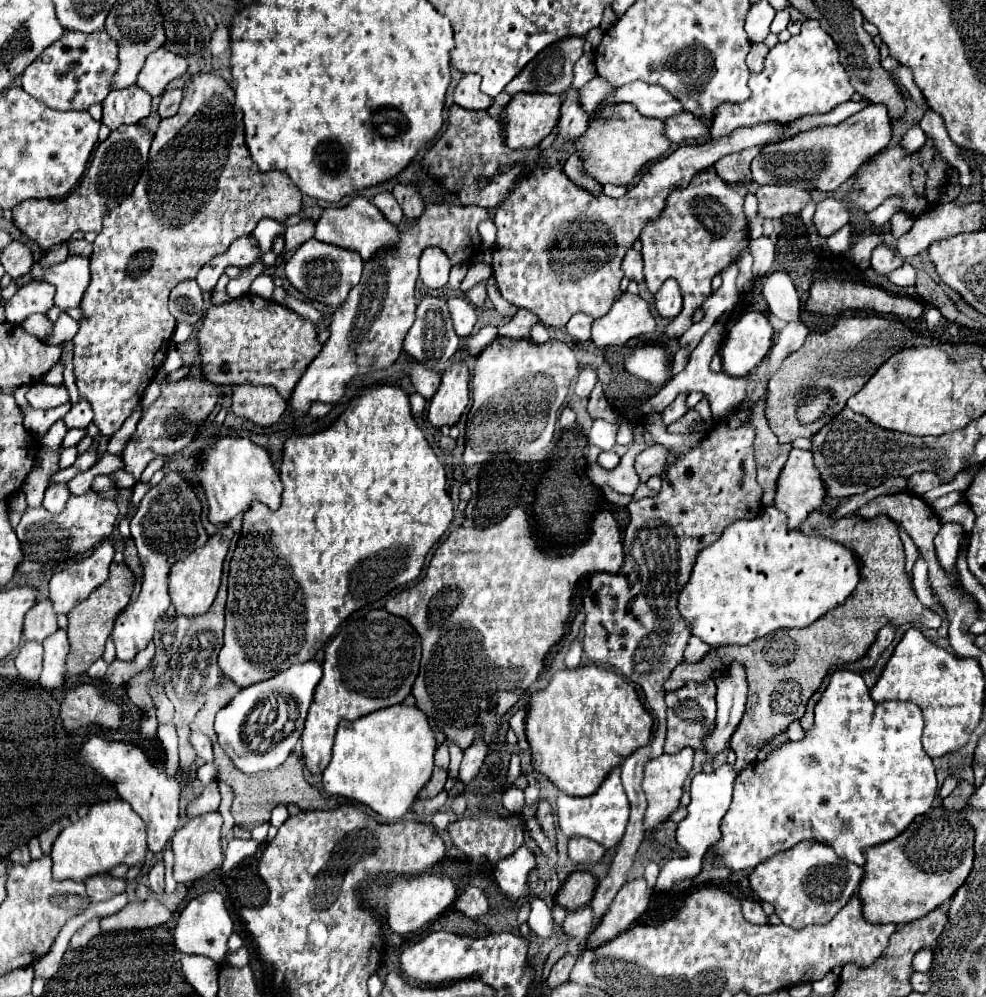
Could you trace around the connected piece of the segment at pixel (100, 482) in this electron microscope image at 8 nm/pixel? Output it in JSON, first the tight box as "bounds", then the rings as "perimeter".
{"bounds":[90,475,118,499],"perimeter":[[[98,475],[90,489],[96,489],[96,493],[100,493],[100,497],[108,497],[108,499],[118,497],[118,487],[108,475]]]}

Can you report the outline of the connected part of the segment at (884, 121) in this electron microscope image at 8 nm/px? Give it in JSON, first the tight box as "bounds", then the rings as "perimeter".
{"bounds":[752,105,892,191],"perimeter":[[[868,105],[860,113],[832,127],[818,127],[796,137],[768,145],[752,161],[752,179],[758,185],[796,185],[800,189],[836,191],[866,161],[888,147],[892,139],[892,121],[884,105]]]}

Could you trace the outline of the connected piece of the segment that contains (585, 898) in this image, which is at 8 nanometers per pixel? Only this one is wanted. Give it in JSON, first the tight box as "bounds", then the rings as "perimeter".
{"bounds":[556,871,597,911],"perimeter":[[[574,871],[560,885],[556,893],[556,902],[568,911],[576,911],[592,901],[592,893],[596,891],[597,880],[592,873]]]}

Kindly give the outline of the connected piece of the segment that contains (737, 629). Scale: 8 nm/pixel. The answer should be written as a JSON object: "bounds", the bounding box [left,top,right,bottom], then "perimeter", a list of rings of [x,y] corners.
{"bounds":[680,507,860,647],"perimeter":[[[764,507],[756,519],[736,521],[716,543],[700,551],[690,581],[680,593],[680,613],[692,623],[692,635],[710,647],[746,645],[776,629],[808,627],[850,597],[860,581],[856,555],[826,537],[808,537],[800,529],[788,529],[786,519],[776,507]]]}

